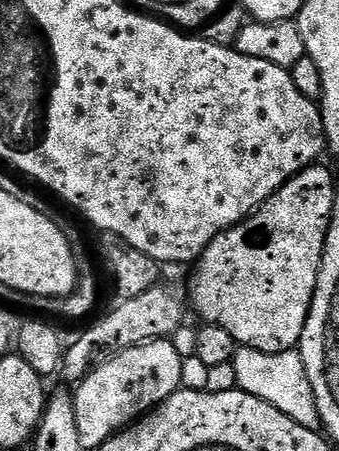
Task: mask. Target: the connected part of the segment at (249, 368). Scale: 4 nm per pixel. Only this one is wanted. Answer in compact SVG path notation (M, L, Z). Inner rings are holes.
M240 346L235 353L234 363L237 370L238 389L245 391L246 394L257 396L261 401L277 408L285 416L301 424L301 428L309 428L313 431L320 429L317 400L313 396L313 388L309 384L305 364L298 352L286 350L280 354L266 354L248 346Z

